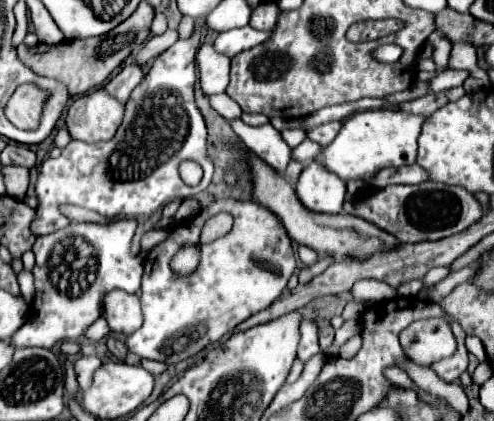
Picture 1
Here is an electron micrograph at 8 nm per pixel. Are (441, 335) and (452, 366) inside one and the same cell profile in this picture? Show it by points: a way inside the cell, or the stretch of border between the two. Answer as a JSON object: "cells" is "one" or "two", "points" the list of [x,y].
{"cells":"two","points":[[431,366],[433,363],[436,363],[437,361],[442,361],[444,358],[450,357],[456,351],[456,339],[448,320]]}

